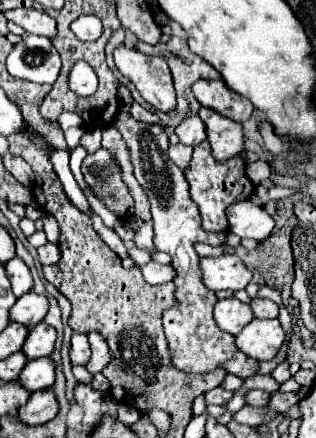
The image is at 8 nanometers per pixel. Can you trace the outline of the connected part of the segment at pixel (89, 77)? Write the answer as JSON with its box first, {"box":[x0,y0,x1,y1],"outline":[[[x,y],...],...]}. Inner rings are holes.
{"box":[69,61,97,95],"outline":[[[77,61],[73,67],[75,77],[71,77],[69,85],[77,95],[93,95],[97,89],[97,75],[87,65],[87,61]]]}

